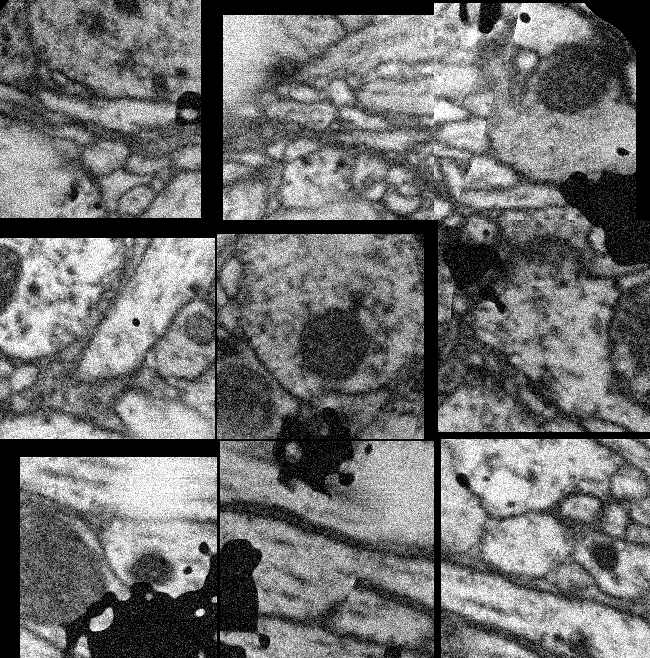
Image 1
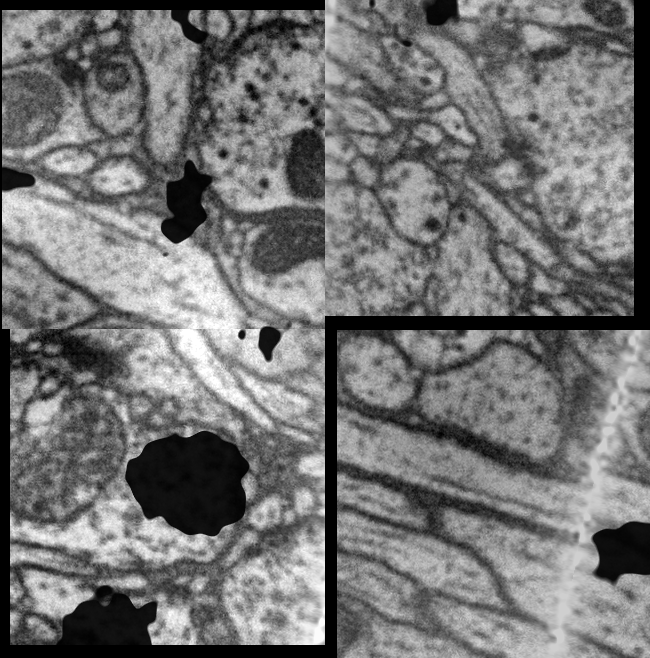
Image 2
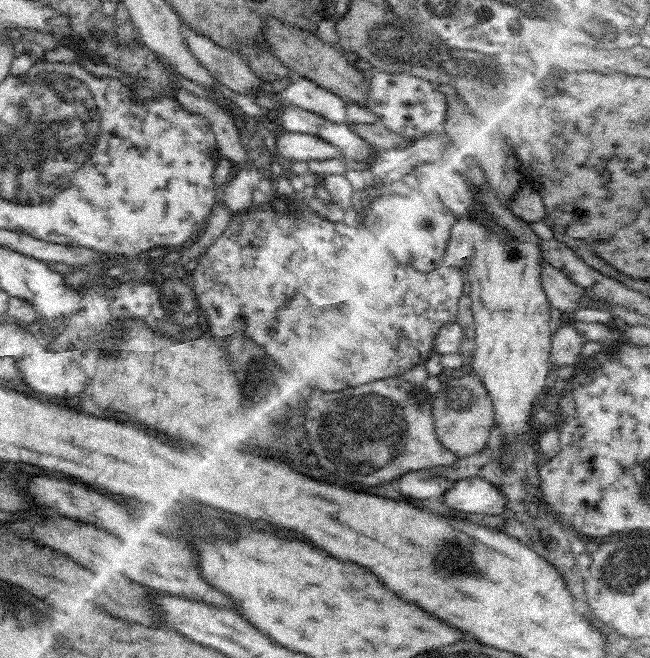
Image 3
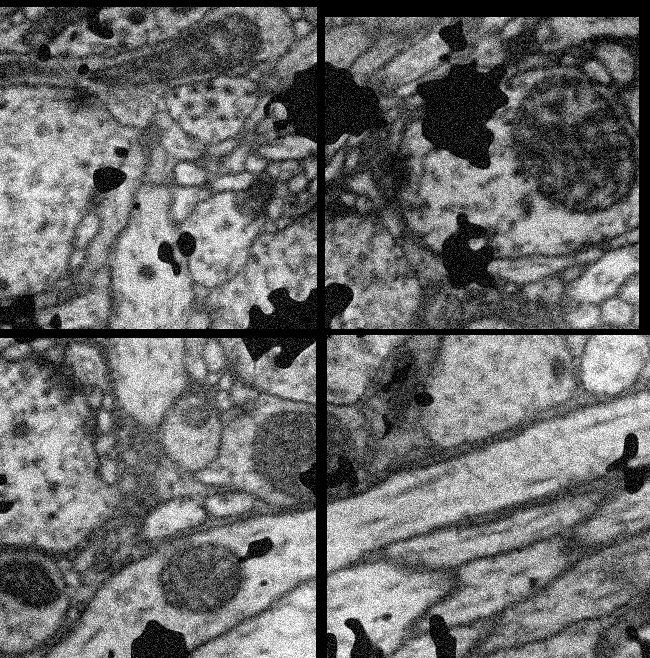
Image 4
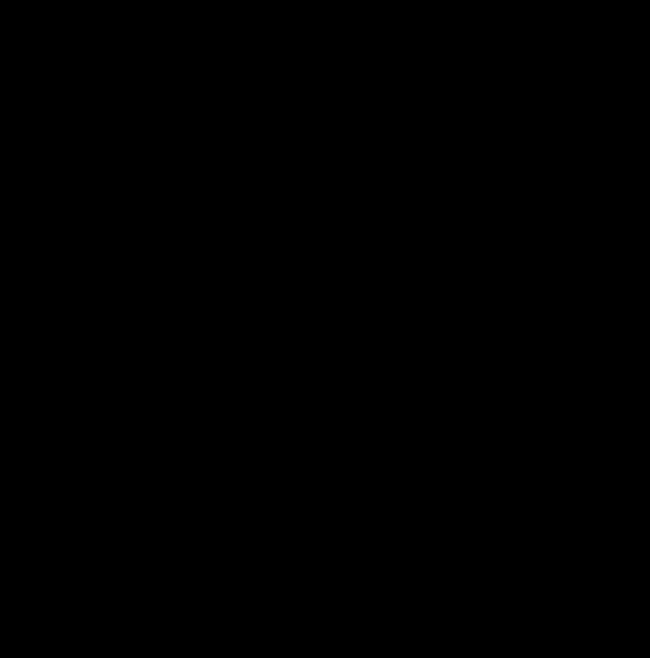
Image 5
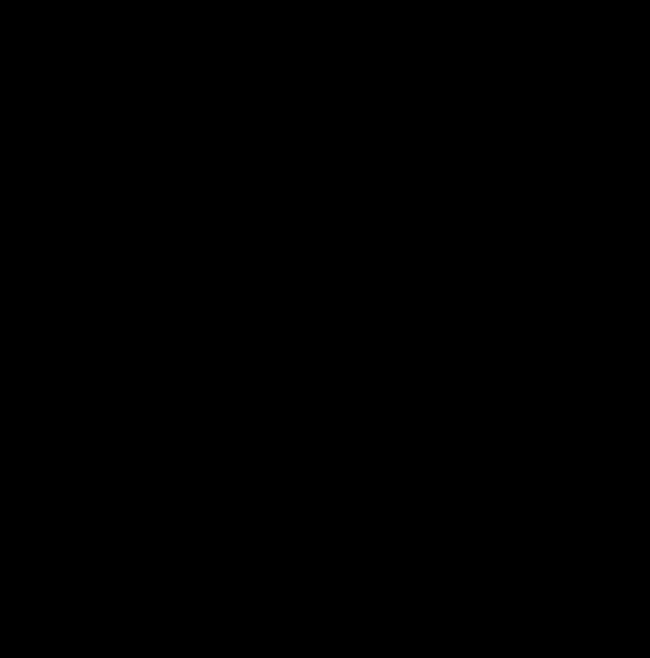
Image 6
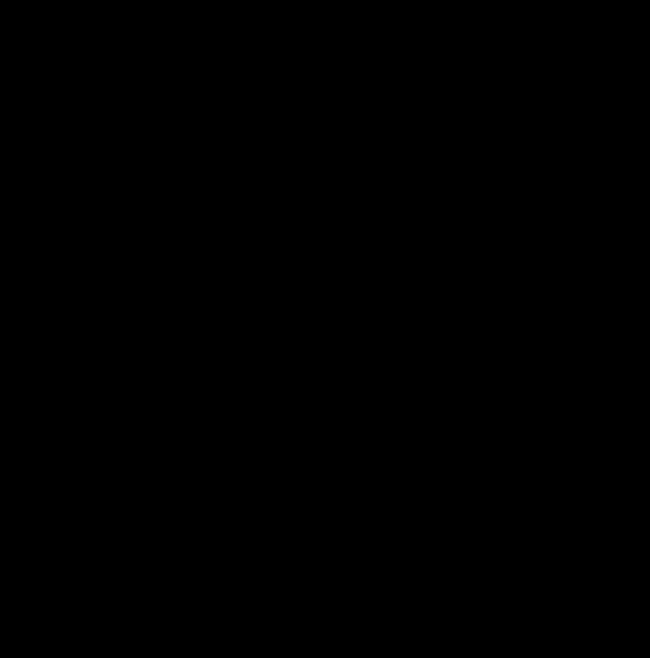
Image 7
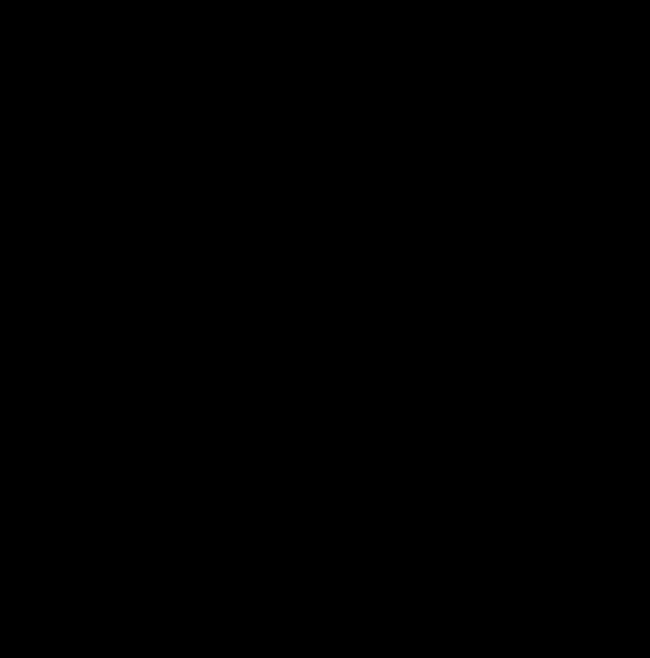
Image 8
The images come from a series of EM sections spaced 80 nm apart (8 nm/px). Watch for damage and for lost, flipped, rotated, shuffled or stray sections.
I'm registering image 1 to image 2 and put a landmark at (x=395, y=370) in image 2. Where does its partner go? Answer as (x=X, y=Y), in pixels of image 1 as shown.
(x=518, y=528)

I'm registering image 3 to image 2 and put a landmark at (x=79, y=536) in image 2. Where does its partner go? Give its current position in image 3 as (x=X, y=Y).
(x=51, y=219)

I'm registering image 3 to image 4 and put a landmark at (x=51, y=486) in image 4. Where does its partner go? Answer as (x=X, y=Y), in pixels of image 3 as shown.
(x=610, y=469)

